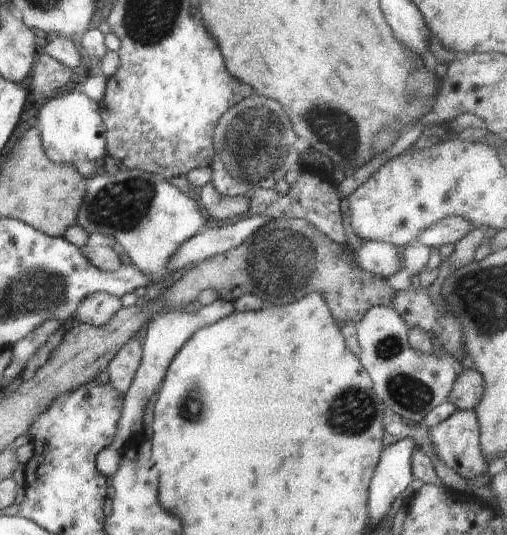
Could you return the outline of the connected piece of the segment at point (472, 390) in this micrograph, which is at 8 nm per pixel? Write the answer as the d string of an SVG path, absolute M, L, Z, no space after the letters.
M459 369L449 394L449 401L457 410L475 410L484 392L484 378L476 369Z

